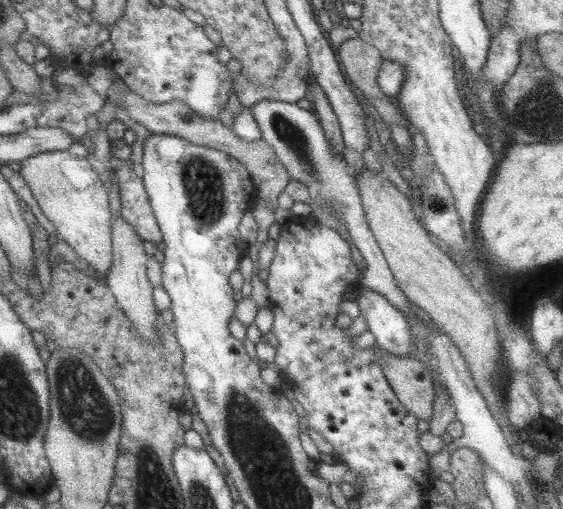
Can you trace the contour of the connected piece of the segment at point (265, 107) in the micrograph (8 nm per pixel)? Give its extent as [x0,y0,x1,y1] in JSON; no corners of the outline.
[250,99,432,368]

